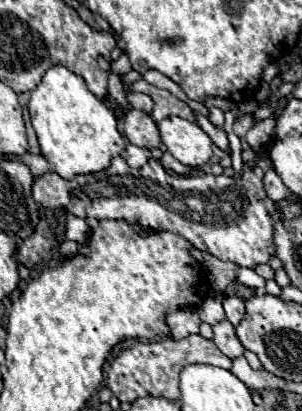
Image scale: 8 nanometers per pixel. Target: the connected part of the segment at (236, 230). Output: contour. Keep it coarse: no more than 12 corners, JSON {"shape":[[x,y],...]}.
{"shape":[[124,158],[34,180],[46,216],[140,222],[244,268],[276,252],[270,158],[228,176]]}

